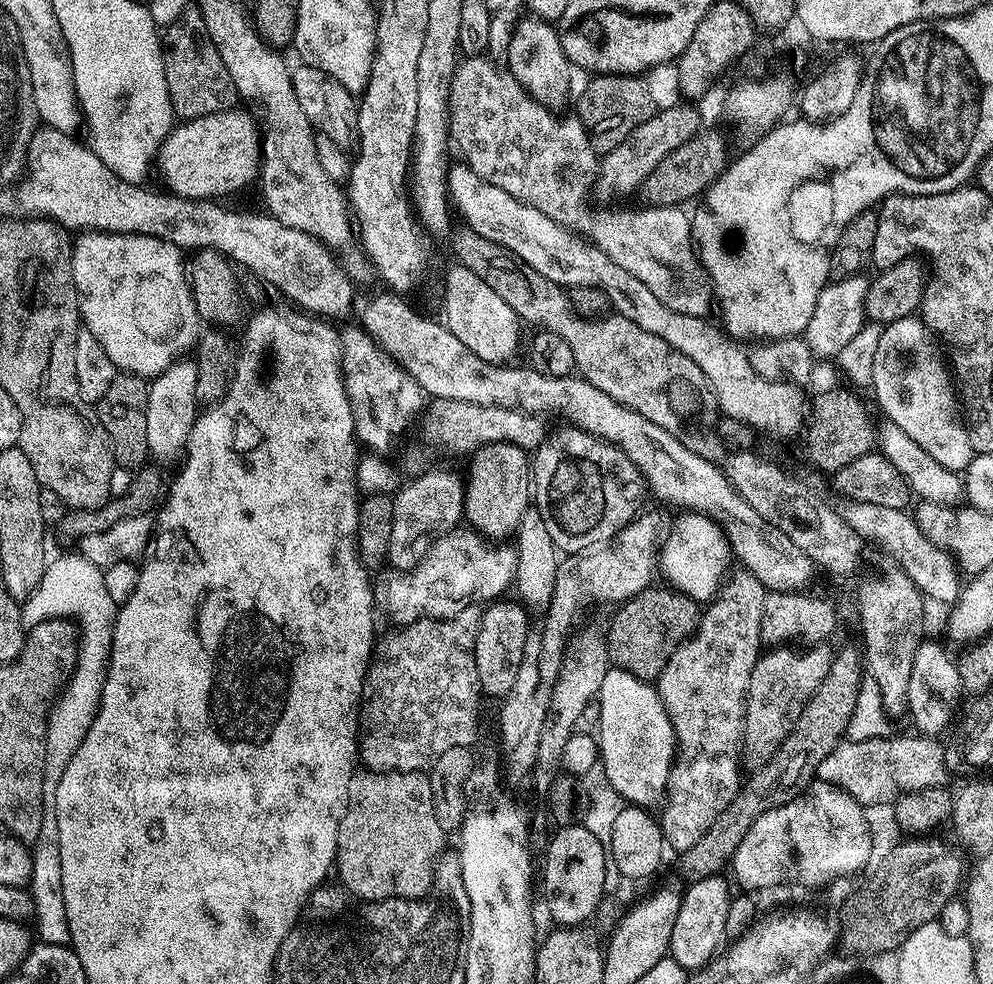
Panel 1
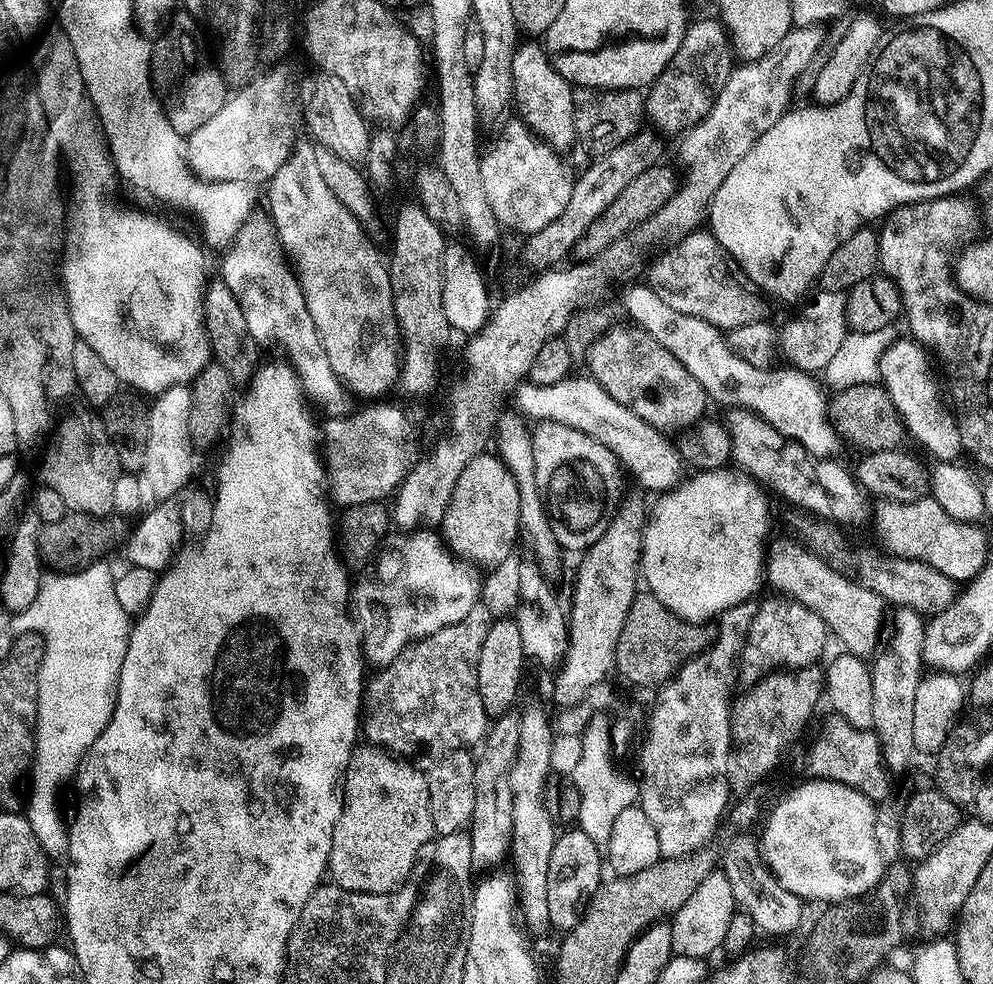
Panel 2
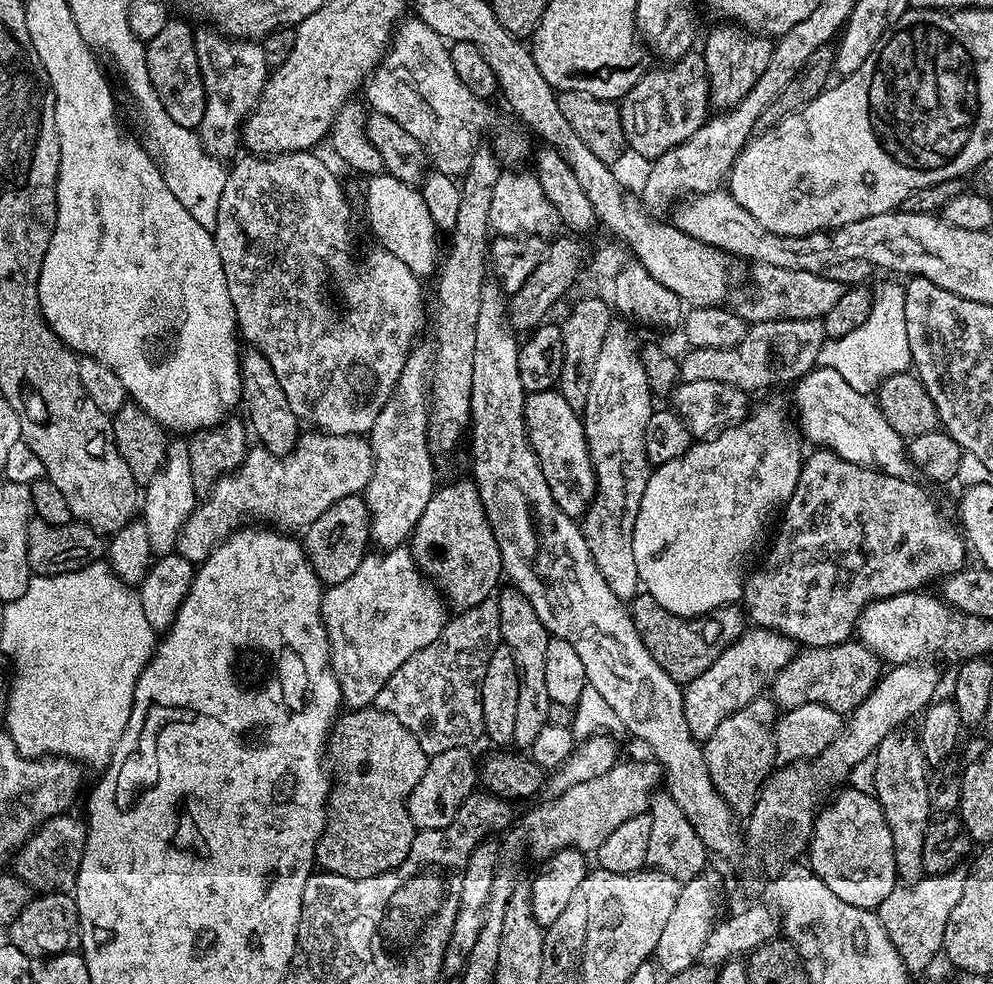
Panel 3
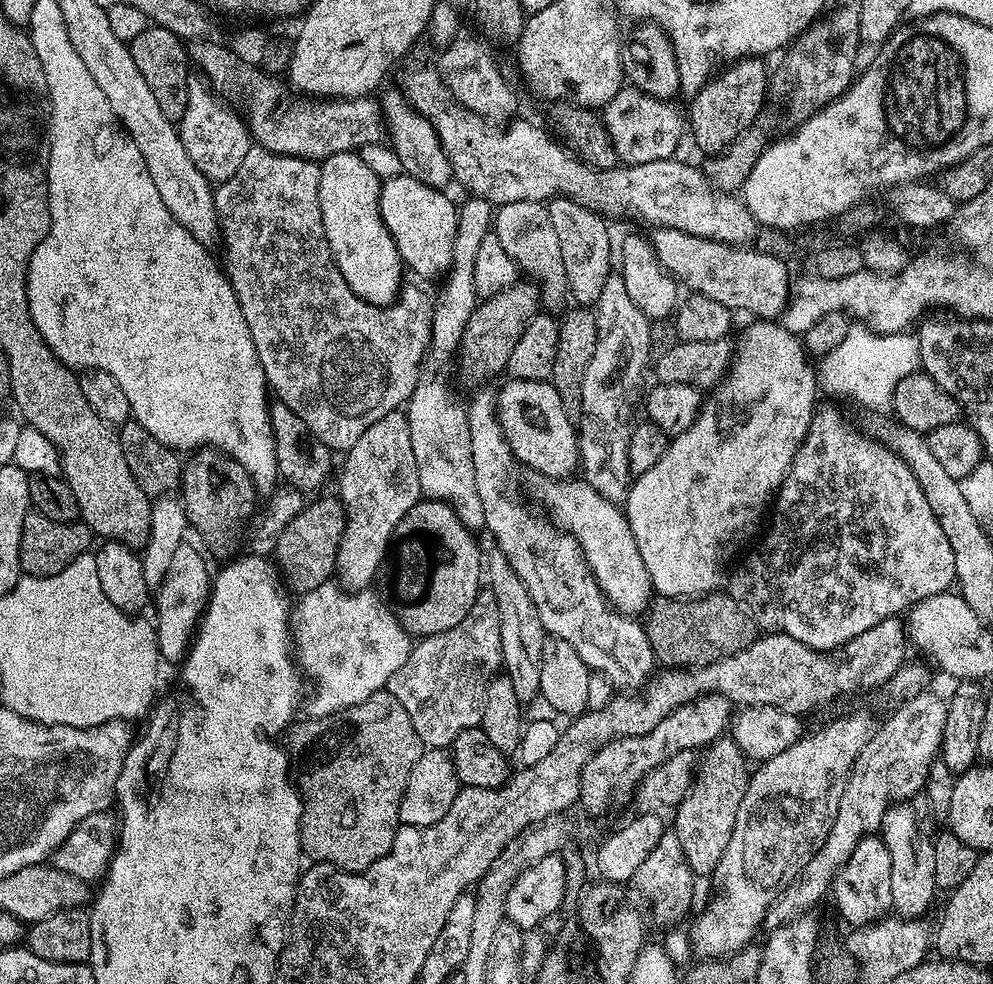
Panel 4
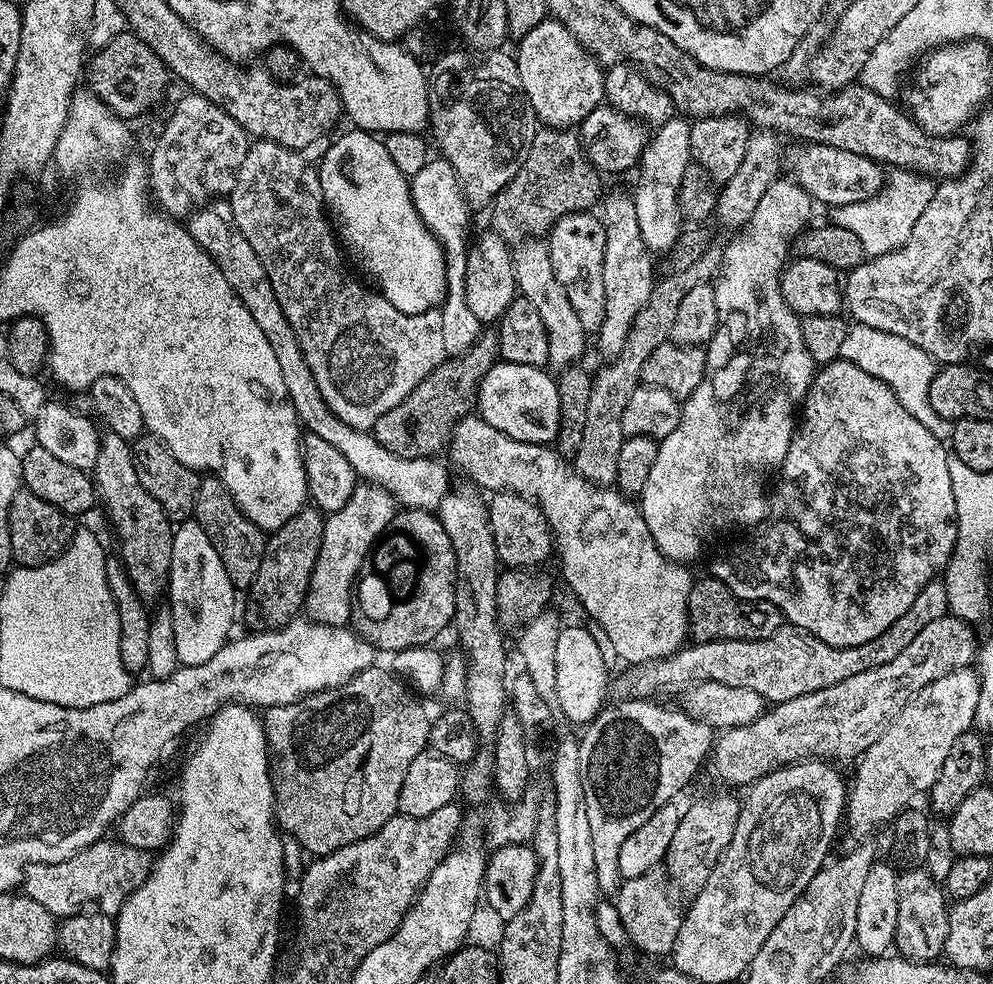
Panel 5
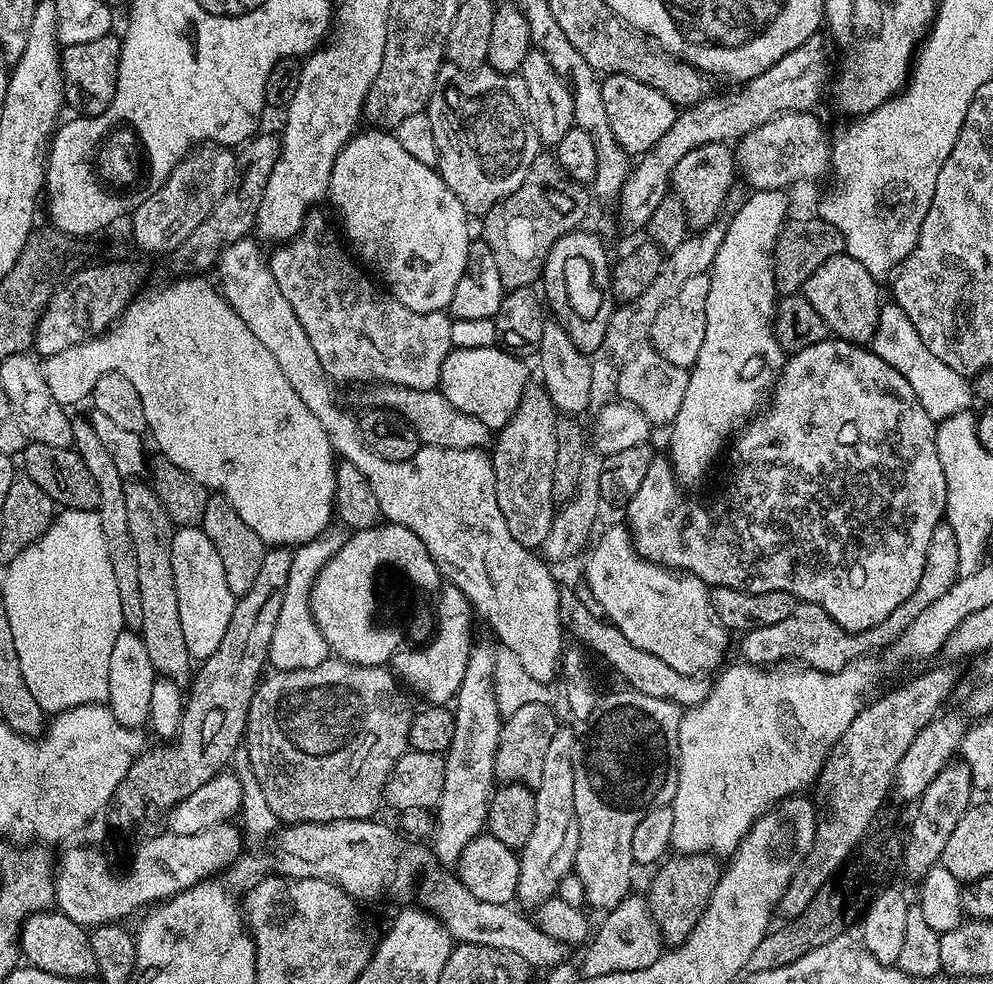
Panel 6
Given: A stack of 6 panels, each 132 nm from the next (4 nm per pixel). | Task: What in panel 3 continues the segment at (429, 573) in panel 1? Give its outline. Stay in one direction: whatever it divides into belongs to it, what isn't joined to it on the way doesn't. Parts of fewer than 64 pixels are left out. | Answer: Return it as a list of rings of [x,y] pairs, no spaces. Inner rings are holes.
[[[401,546],[381,551],[380,556],[365,555],[364,561],[346,578],[346,582],[331,585],[321,595],[320,613],[326,626],[332,673],[338,678],[340,699],[349,709],[367,708],[375,705],[378,690],[386,686],[390,674],[406,662],[422,646],[430,646],[438,634],[442,634],[446,623],[445,601],[431,579],[423,580],[421,565],[412,555],[411,547]]]

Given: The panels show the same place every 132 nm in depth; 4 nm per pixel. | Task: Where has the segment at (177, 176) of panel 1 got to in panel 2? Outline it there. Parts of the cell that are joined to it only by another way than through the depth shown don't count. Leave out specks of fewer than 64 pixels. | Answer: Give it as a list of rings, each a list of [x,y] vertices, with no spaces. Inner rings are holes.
[[[272,66],[267,71],[265,76],[257,75],[247,84],[237,87],[229,95],[222,110],[218,110],[214,118],[209,118],[203,126],[198,126],[198,130],[194,130],[191,136],[187,137],[188,160],[197,175],[207,180],[246,182],[253,186],[264,186],[274,178],[274,174],[278,174],[278,170],[298,143],[296,137],[298,104],[296,108],[296,88],[292,85],[292,80],[288,77],[284,66]]]

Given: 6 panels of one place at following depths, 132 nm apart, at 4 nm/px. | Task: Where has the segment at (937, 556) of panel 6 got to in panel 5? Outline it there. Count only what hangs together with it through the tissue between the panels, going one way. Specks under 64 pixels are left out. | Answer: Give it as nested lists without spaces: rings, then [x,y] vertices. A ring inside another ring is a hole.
[[[937,578],[926,586],[922,586],[922,594],[914,598],[910,610],[890,626],[890,630],[882,630],[878,638],[870,642],[862,642],[862,646],[853,648],[835,648],[818,638],[814,638],[809,632],[803,632],[801,628],[785,626],[770,634],[770,638],[761,640],[701,640],[689,643],[680,648],[672,656],[667,656],[662,660],[651,660],[625,667],[624,673],[620,677],[613,679],[610,684],[611,691],[617,692],[615,695],[620,698],[630,700],[646,700],[659,697],[659,692],[676,692],[691,688],[693,684],[701,684],[709,680],[710,682],[720,682],[722,686],[746,686],[746,690],[755,690],[757,694],[762,694],[762,698],[769,705],[781,704],[790,698],[798,698],[802,694],[810,694],[814,690],[822,690],[834,686],[834,682],[842,682],[842,678],[851,678],[854,674],[862,674],[862,670],[870,670],[874,666],[882,666],[886,662],[891,662],[897,654],[902,654],[906,646],[910,646],[910,641],[915,638],[921,630],[930,622],[937,618],[949,615],[948,599],[946,598],[946,586],[943,579]]]

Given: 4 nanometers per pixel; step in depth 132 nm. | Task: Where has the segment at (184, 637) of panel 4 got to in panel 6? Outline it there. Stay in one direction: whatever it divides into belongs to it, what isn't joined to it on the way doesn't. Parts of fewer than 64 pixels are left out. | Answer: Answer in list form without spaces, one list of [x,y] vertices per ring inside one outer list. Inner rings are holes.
[[[176,528],[172,533],[172,565],[174,586],[178,594],[178,618],[182,618],[182,634],[186,634],[186,648],[193,661],[202,662],[222,642],[226,626],[230,626],[230,614],[234,614],[237,597],[226,586],[226,574],[222,571],[222,558],[214,550],[214,542],[206,538],[204,529]]]

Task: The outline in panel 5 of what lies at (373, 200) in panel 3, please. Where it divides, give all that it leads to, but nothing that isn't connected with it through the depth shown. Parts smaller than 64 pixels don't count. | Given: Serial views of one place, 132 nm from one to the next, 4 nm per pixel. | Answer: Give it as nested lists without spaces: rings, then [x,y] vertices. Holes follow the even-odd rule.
[[[430,158],[410,177],[412,205],[416,208],[420,220],[432,232],[432,236],[444,250],[444,269],[446,270],[446,295],[439,305],[442,314],[442,346],[448,356],[461,356],[480,337],[482,325],[474,318],[470,306],[466,306],[464,282],[466,280],[466,258],[468,257],[468,199],[462,194],[454,166],[443,158]]]

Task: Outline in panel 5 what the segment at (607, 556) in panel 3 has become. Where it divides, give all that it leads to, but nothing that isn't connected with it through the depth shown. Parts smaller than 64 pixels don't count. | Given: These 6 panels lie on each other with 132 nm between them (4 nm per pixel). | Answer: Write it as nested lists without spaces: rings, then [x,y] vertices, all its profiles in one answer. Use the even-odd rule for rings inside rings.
[[[606,200],[603,201],[605,204],[604,212],[602,211],[606,230],[606,254],[602,258],[602,283],[606,286],[606,318],[602,318],[598,339],[602,351],[615,354],[622,350],[634,318],[638,318],[642,306],[646,306],[650,298],[654,287],[654,258],[639,232],[634,200]]]

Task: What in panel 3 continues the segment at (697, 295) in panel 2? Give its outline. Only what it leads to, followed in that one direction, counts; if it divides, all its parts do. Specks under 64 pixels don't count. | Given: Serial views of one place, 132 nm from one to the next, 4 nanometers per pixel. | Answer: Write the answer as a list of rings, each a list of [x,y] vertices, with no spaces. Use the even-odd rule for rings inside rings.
[[[753,263],[752,268],[752,297],[738,308],[743,320],[749,325],[763,320],[819,320],[842,298],[845,285],[834,282],[826,274],[807,272],[806,270],[782,270],[782,266]]]

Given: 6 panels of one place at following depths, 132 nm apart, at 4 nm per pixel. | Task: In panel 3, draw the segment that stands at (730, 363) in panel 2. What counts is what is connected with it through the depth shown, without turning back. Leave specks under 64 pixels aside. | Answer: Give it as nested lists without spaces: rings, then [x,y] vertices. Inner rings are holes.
[[[815,367],[801,380],[795,381],[798,428],[824,450],[837,452],[846,462],[875,468],[888,476],[911,477],[914,465],[908,454],[905,437],[899,436],[886,422],[879,403],[871,395],[864,395],[838,374],[837,370]]]

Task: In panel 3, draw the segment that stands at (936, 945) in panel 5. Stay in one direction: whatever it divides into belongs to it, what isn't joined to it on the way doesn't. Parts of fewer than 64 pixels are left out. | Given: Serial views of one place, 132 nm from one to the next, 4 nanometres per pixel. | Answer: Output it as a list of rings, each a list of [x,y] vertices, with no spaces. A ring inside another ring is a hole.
[[[895,730],[876,748],[876,773],[872,776],[871,787],[880,803],[886,826],[890,826],[890,838],[894,838],[894,862],[896,875],[901,881],[915,882],[925,875],[922,864],[922,842],[933,815],[931,801],[927,793],[929,773],[924,773],[926,761],[920,749],[920,741],[906,730]]]

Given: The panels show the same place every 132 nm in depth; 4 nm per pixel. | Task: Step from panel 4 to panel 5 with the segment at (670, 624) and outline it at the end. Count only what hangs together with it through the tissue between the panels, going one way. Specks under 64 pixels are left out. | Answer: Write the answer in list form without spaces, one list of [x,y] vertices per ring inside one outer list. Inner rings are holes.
[[[711,574],[693,579],[688,599],[688,630],[693,641],[761,640],[785,627],[784,615],[770,602],[738,598]]]

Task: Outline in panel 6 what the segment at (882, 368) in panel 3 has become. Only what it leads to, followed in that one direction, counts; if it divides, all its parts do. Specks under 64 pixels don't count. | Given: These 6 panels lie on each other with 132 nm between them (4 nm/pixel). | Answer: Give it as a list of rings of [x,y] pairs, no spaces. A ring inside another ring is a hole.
[[[886,302],[881,305],[879,324],[870,341],[870,346],[884,362],[897,369],[906,378],[919,402],[922,403],[922,408],[934,420],[969,411],[973,407],[972,400],[975,401],[976,396],[967,377],[950,369],[950,366],[930,352],[906,312],[896,303]]]

